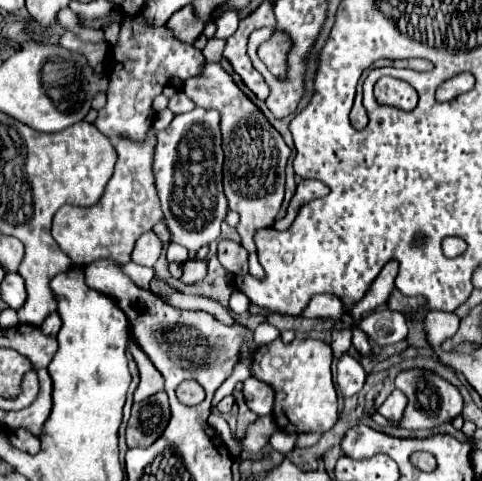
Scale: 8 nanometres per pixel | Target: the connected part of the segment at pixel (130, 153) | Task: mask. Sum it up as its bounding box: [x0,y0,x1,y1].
[53,131,163,267]

